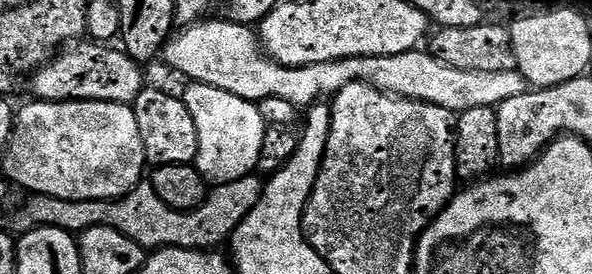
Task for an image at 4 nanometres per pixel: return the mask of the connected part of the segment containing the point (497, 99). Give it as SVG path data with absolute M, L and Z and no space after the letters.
M204 19L196 21L193 25L180 28L163 46L162 60L167 60L171 69L176 69L183 77L188 77L188 82L197 85L217 87L221 91L229 91L240 97L242 101L258 103L269 97L287 99L298 107L310 107L324 99L334 98L349 83L366 81L367 84L377 87L382 93L394 93L397 97L409 97L414 101L421 101L427 105L436 105L447 109L452 115L470 111L472 107L498 107L505 103L505 99L514 99L517 95L528 92L527 80L519 74L518 69L509 71L473 71L453 67L447 61L441 60L434 52L412 51L401 55L385 55L384 57L350 57L329 63L313 63L305 67L289 67L277 63L268 57L260 40L259 34L250 25L243 25L240 21L224 19L224 21L211 21Z

